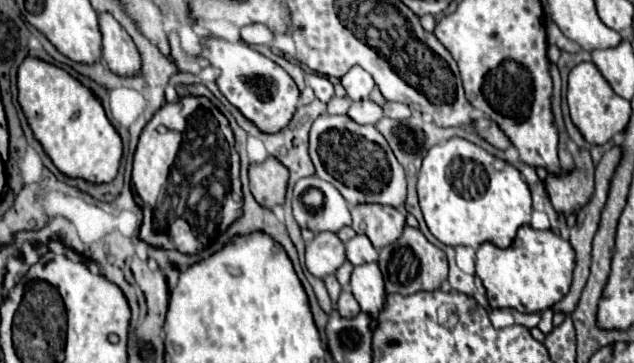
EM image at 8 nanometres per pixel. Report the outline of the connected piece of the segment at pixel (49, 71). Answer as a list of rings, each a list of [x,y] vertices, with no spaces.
[[[26,57],[18,67],[16,85],[18,103],[34,137],[62,175],[94,185],[116,177],[122,157],[120,135],[110,125],[102,103],[82,83],[50,63]]]

